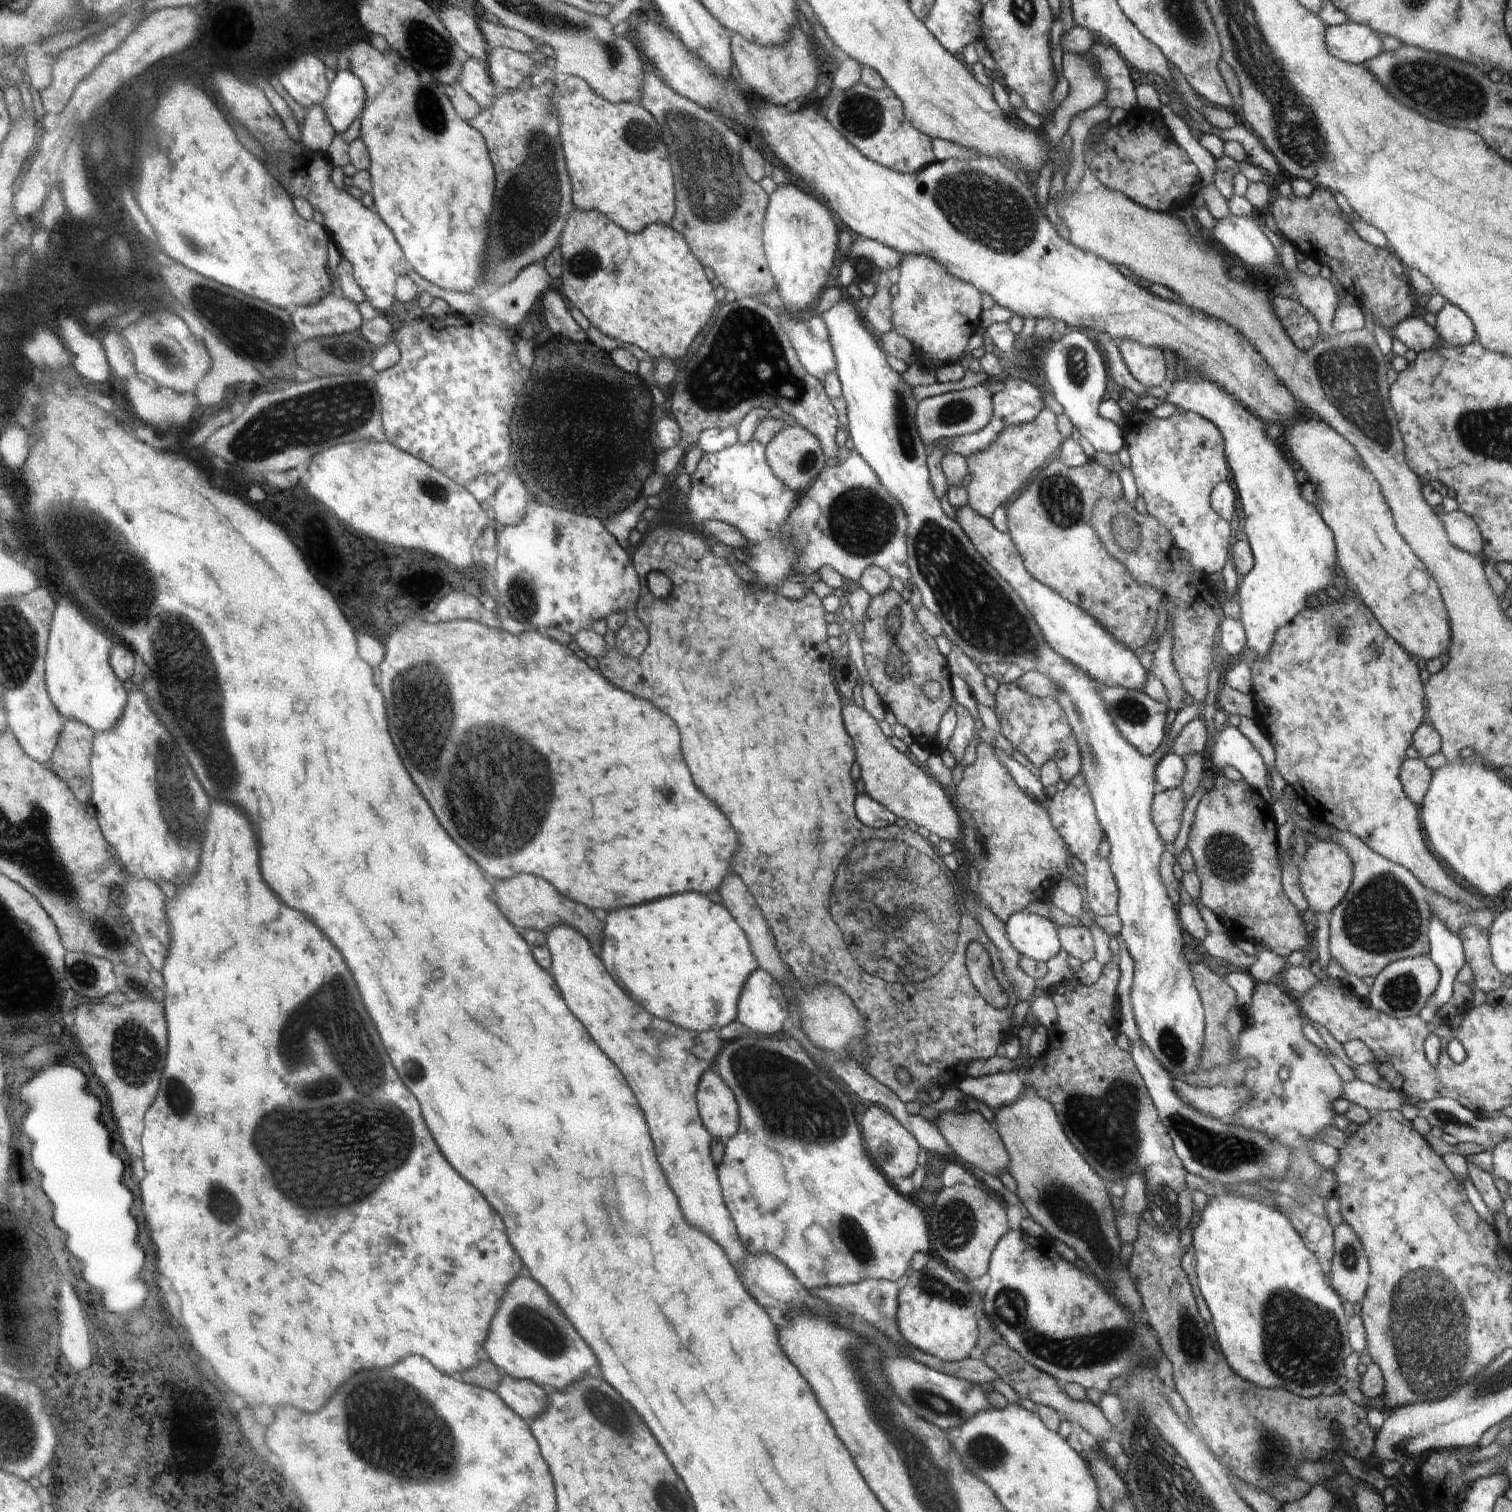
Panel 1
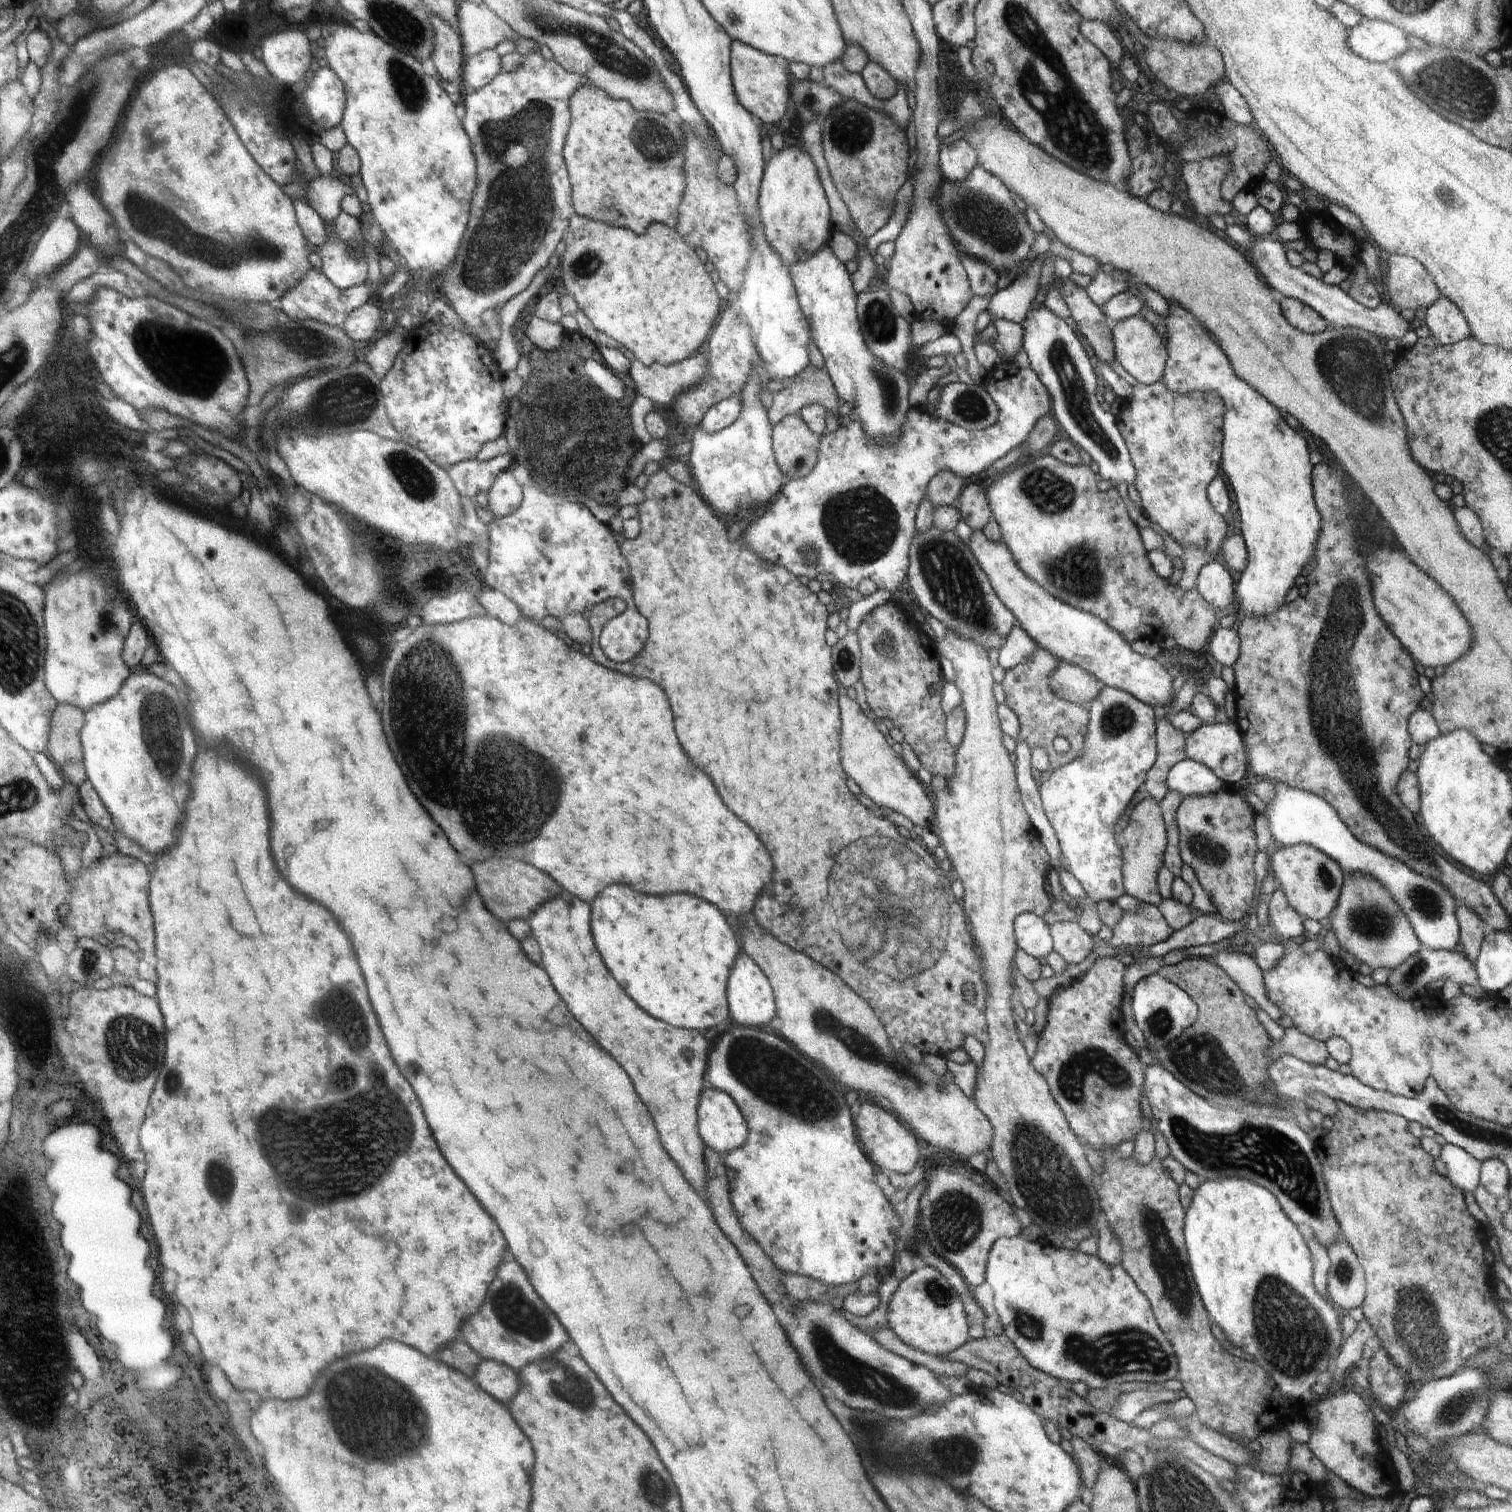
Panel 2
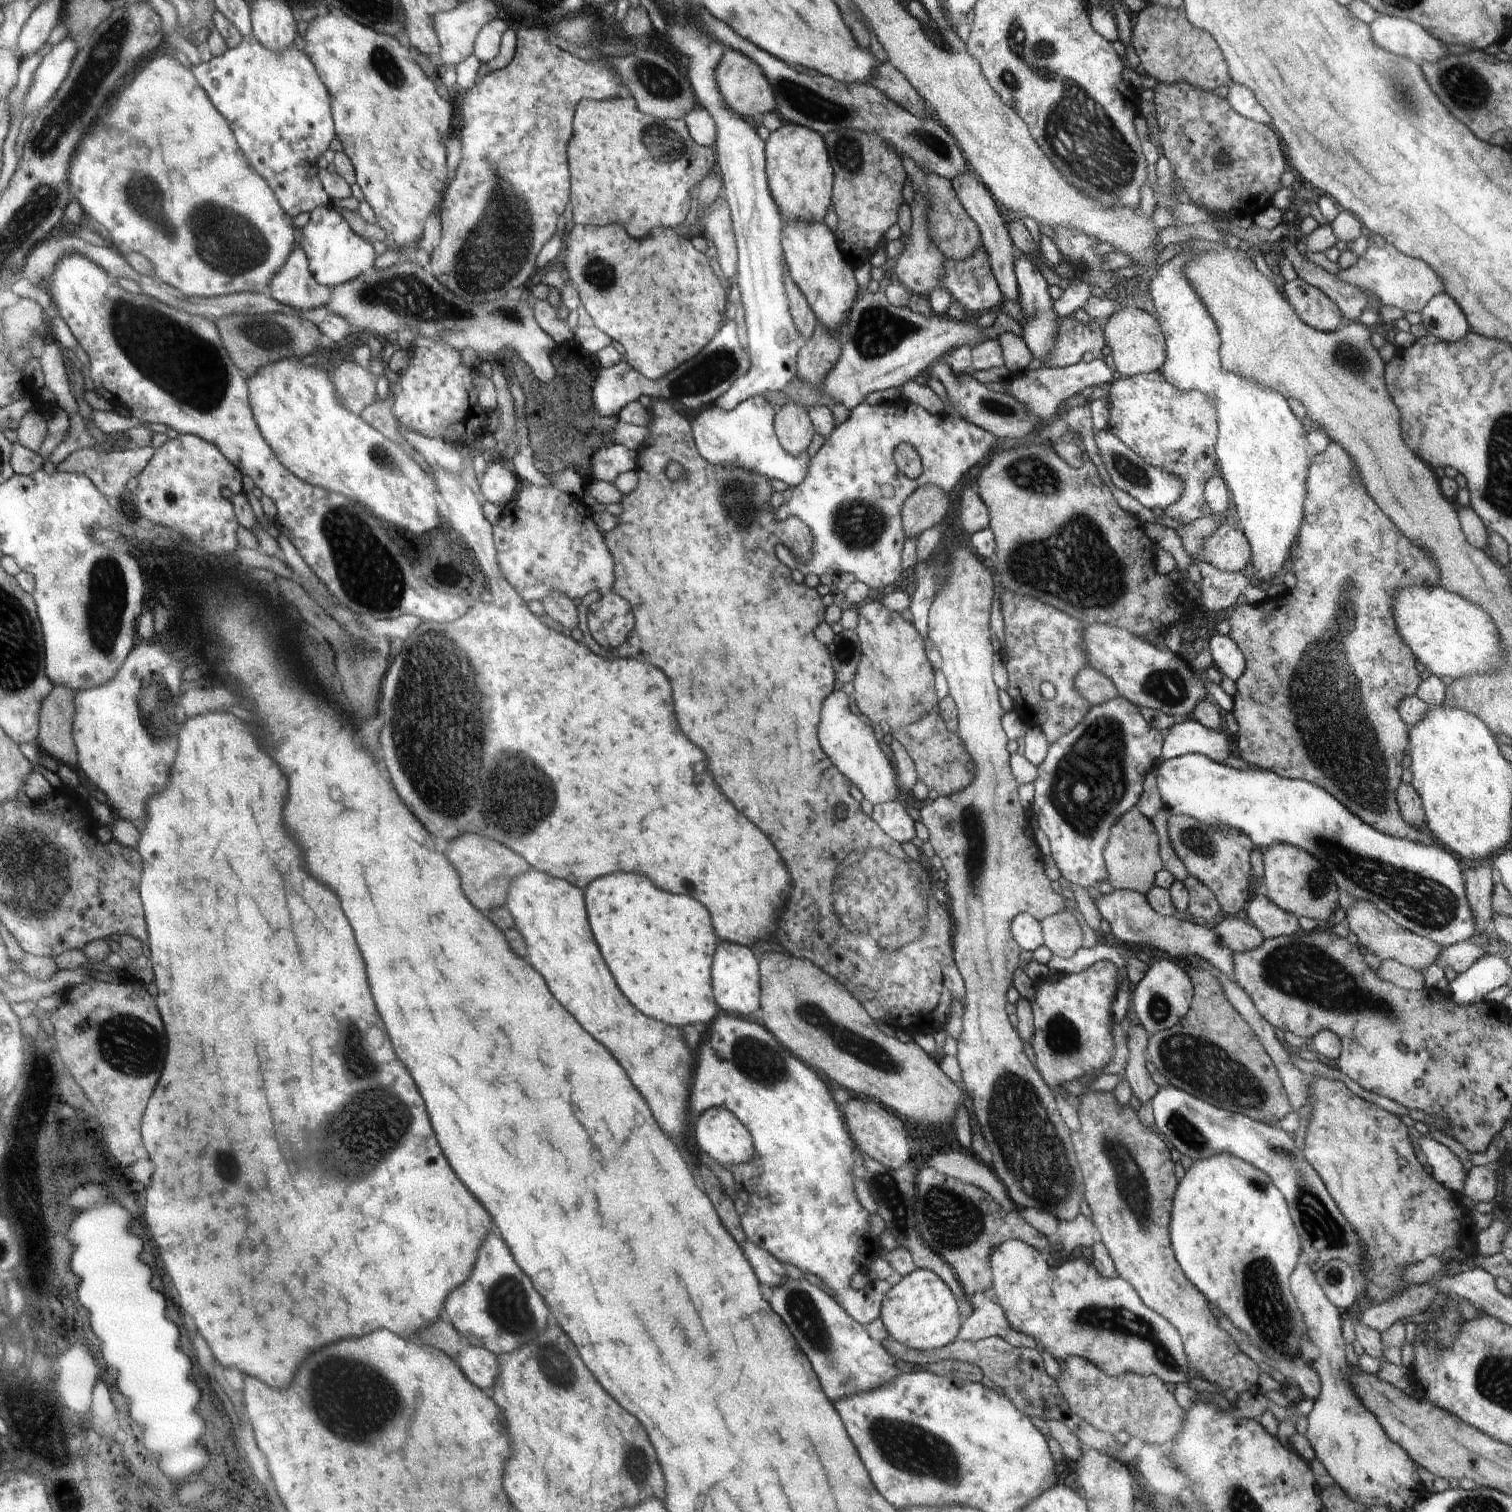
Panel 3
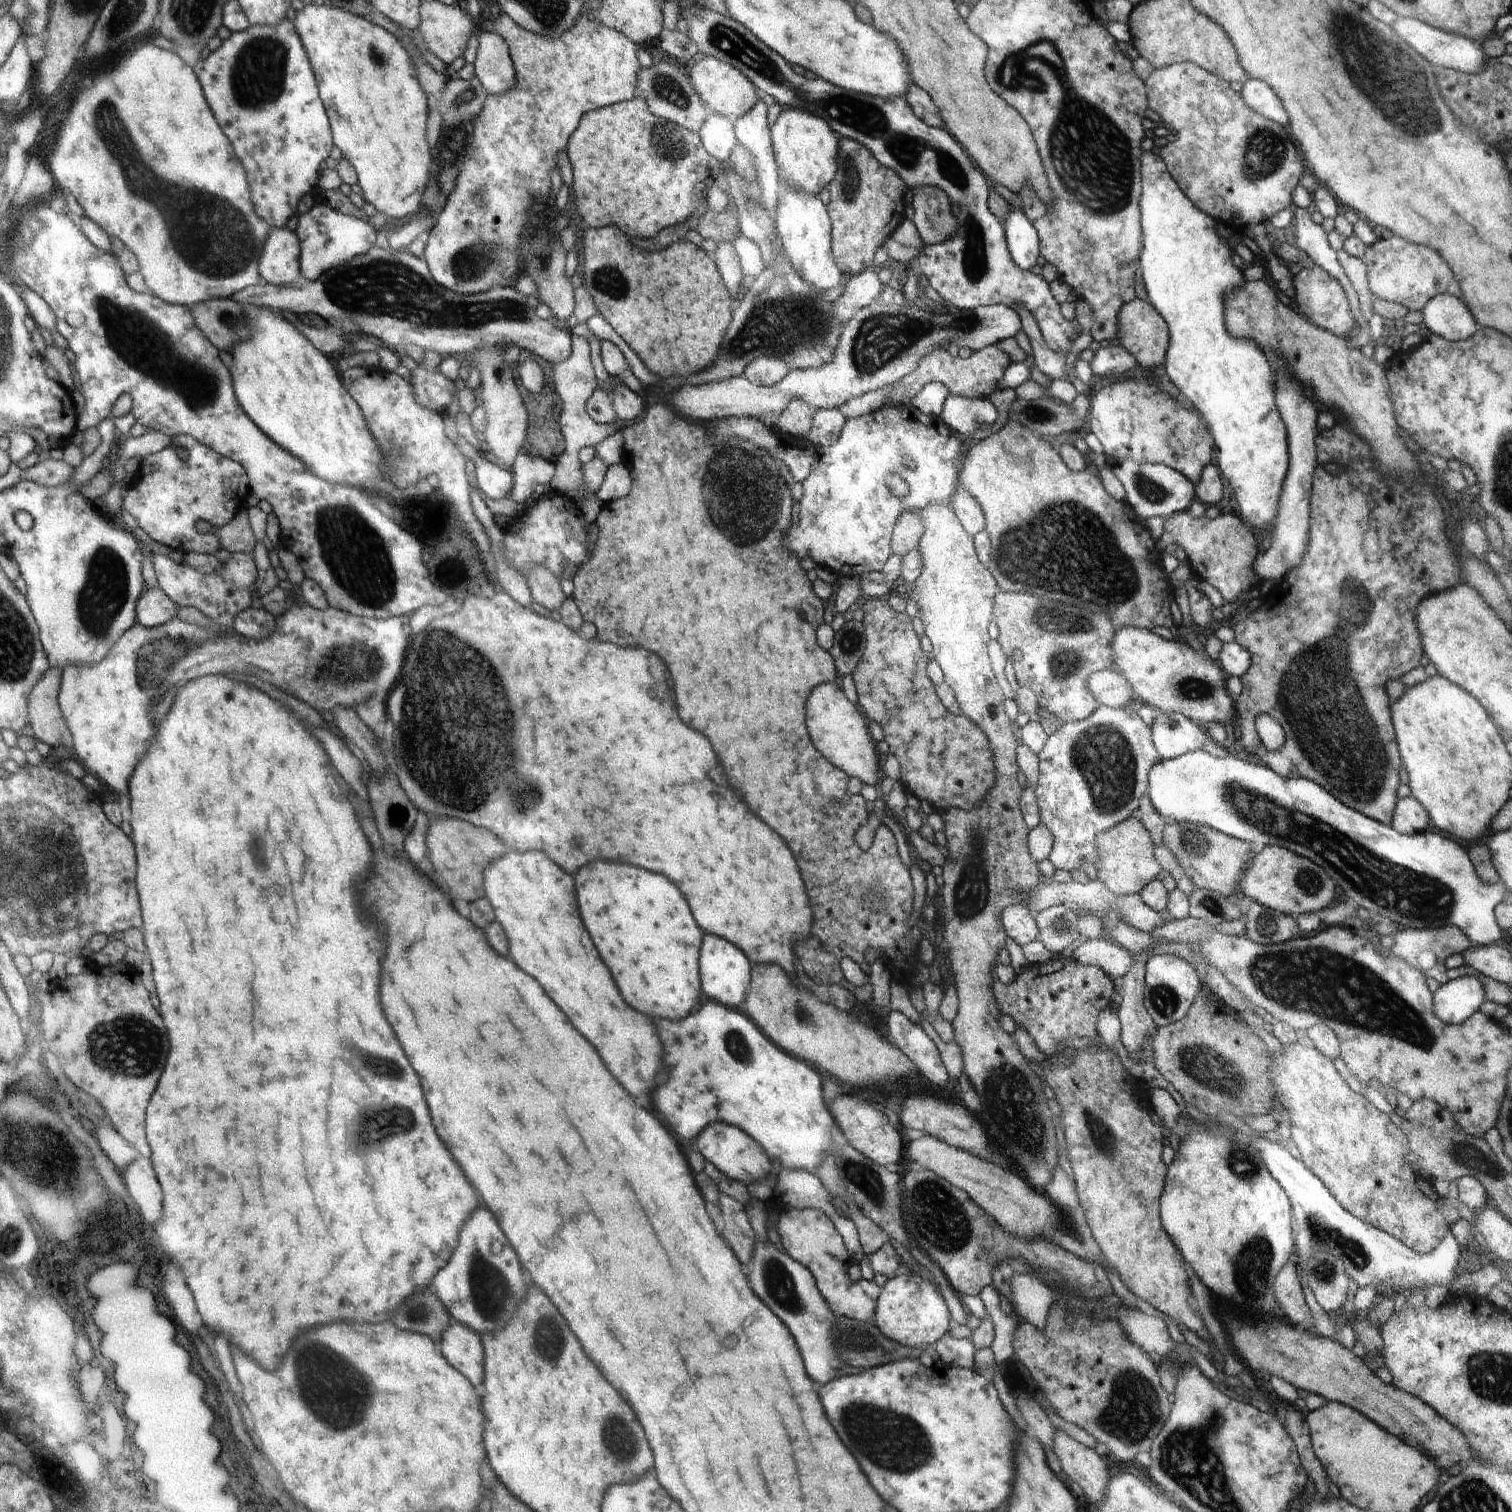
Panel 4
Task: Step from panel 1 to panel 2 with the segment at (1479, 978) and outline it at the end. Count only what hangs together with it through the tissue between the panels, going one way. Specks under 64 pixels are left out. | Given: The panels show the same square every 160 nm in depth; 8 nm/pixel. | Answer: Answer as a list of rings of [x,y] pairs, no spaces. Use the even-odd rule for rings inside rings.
[[[1458,904],[1455,910],[1459,924],[1459,950],[1474,965],[1484,940],[1482,919],[1465,904]]]

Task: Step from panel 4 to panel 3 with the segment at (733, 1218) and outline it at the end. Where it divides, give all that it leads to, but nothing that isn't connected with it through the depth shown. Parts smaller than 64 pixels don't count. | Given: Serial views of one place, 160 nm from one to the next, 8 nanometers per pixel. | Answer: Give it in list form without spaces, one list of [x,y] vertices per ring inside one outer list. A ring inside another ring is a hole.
[[[748,1238],[742,1243],[749,1262],[754,1265],[758,1278],[762,1284],[768,1284],[770,1288],[776,1288],[785,1282],[786,1272],[782,1263],[772,1256],[767,1250],[756,1246]]]

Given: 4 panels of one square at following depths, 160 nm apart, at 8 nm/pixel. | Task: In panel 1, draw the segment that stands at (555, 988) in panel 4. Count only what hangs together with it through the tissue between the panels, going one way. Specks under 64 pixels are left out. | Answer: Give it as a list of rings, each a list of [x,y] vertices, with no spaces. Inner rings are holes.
[[[560,925],[544,934],[552,952],[552,974],[558,978],[558,986],[562,986],[566,1002],[570,1002],[570,1010],[590,1026],[590,1036],[618,1066],[636,1100],[642,1102],[642,1110],[646,1110],[646,1122],[650,1122],[650,1134],[654,1134],[654,1146],[658,1146],[662,1170],[666,1170],[670,1186],[674,1186],[674,1194],[678,1194],[678,1202],[682,1202],[682,1214],[686,1214],[686,1220],[692,1226],[698,1226],[714,1238],[718,1246],[724,1246],[726,1256],[734,1262],[736,1270],[740,1270],[747,1262],[748,1250],[724,1206],[718,1174],[714,1180],[716,1164],[710,1156],[712,1134],[702,1126],[696,1106],[698,1080],[722,1048],[718,1031],[692,1032],[684,1028],[680,1030],[674,1024],[670,1028],[668,1022],[648,1014],[638,1002],[620,990],[600,958],[594,954],[589,939],[576,929]]]

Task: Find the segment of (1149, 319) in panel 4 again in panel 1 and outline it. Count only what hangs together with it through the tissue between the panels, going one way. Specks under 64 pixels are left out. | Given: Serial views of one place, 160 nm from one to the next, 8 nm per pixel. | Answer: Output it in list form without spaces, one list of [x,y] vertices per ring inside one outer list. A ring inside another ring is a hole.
[[[1116,339],[1115,343],[1130,374],[1146,388],[1165,386],[1166,363],[1160,349],[1144,346],[1130,339]]]

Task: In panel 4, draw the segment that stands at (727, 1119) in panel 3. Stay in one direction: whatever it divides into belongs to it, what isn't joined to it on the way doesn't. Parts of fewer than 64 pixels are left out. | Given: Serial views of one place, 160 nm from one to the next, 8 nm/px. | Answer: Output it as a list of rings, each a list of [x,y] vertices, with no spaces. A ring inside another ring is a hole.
[[[724,1122],[706,1126],[706,1130],[702,1130],[700,1136],[696,1138],[696,1148],[708,1162],[712,1162],[728,1178],[746,1184],[764,1178],[772,1169],[771,1160],[765,1150],[762,1150],[760,1143],[739,1126]]]

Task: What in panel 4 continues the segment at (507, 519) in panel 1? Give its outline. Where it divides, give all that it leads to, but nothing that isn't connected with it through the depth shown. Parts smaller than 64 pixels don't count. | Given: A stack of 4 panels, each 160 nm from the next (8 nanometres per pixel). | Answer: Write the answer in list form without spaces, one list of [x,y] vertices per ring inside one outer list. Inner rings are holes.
[[[459,436],[456,445],[466,459],[474,462],[478,490],[484,497],[498,500],[508,497],[513,485],[512,473],[499,463],[492,463],[476,450],[464,437]]]

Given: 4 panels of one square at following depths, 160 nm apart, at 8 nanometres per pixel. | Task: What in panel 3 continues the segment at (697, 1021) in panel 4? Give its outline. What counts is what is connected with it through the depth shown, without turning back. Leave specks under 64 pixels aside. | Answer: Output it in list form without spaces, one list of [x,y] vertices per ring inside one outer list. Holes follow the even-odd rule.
[[[726,1012],[720,1014],[722,1018],[718,1018],[718,1022],[714,1022],[714,1026],[710,1026],[710,1034],[708,1038],[704,1040],[704,1046],[700,1046],[700,1054],[698,1054],[698,1082],[694,1082],[694,1112],[705,1112],[706,1108],[724,1107],[729,1111],[732,1111],[745,1125],[748,1127],[750,1134],[753,1137],[754,1154],[751,1161],[742,1163],[740,1166],[724,1166],[727,1170],[732,1172],[734,1176],[735,1196],[734,1204],[737,1210],[740,1224],[745,1232],[746,1238],[750,1242],[756,1244],[760,1248],[767,1250],[772,1256],[775,1256],[781,1263],[792,1264],[796,1266],[803,1273],[810,1272],[824,1281],[826,1286],[830,1287],[836,1296],[840,1300],[840,1305],[850,1316],[856,1319],[859,1323],[866,1325],[872,1322],[878,1316],[881,1316],[881,1307],[883,1305],[885,1295],[892,1285],[887,1280],[870,1279],[865,1288],[861,1290],[852,1290],[850,1288],[850,1278],[860,1272],[864,1266],[867,1270],[878,1258],[880,1248],[878,1243],[870,1244],[870,1222],[868,1222],[868,1212],[862,1208],[856,1192],[854,1192],[854,1174],[852,1174],[852,1168],[855,1166],[855,1156],[852,1156],[852,1150],[854,1150],[854,1144],[850,1144],[850,1136],[848,1136],[848,1130],[844,1126],[844,1120],[842,1120],[842,1114],[838,1112],[834,1100],[832,1100],[832,1094],[830,1090],[826,1088],[826,1084],[820,1080],[820,1076],[810,1068],[806,1066],[803,1060],[798,1060],[797,1056],[790,1054],[784,1046],[775,1036],[772,1036],[770,1030],[766,1030],[764,1025],[758,1026],[756,1022],[749,1022],[748,1020],[742,1020],[742,1018],[734,1018],[729,1016]]]

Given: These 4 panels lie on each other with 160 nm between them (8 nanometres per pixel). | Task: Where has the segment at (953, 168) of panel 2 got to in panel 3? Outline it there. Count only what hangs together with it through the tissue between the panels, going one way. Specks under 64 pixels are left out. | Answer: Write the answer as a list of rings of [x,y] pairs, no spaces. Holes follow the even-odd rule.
[[[970,170],[958,175],[956,179],[952,179],[951,183],[964,210],[978,225],[981,234],[981,244],[988,254],[989,264],[992,266],[994,278],[1000,283],[1002,294],[1008,300],[1017,302],[1018,283],[1013,265],[1017,251],[1007,231],[1007,226],[1004,224],[1004,212],[1001,210],[998,202],[991,197],[991,192],[987,187]]]

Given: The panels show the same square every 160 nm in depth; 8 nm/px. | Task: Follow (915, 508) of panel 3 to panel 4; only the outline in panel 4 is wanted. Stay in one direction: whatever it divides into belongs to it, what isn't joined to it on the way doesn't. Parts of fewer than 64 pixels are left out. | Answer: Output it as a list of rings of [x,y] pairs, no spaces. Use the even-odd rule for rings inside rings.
[[[912,511],[902,513],[893,529],[891,550],[900,558],[919,546],[924,527],[918,514],[919,512]]]

